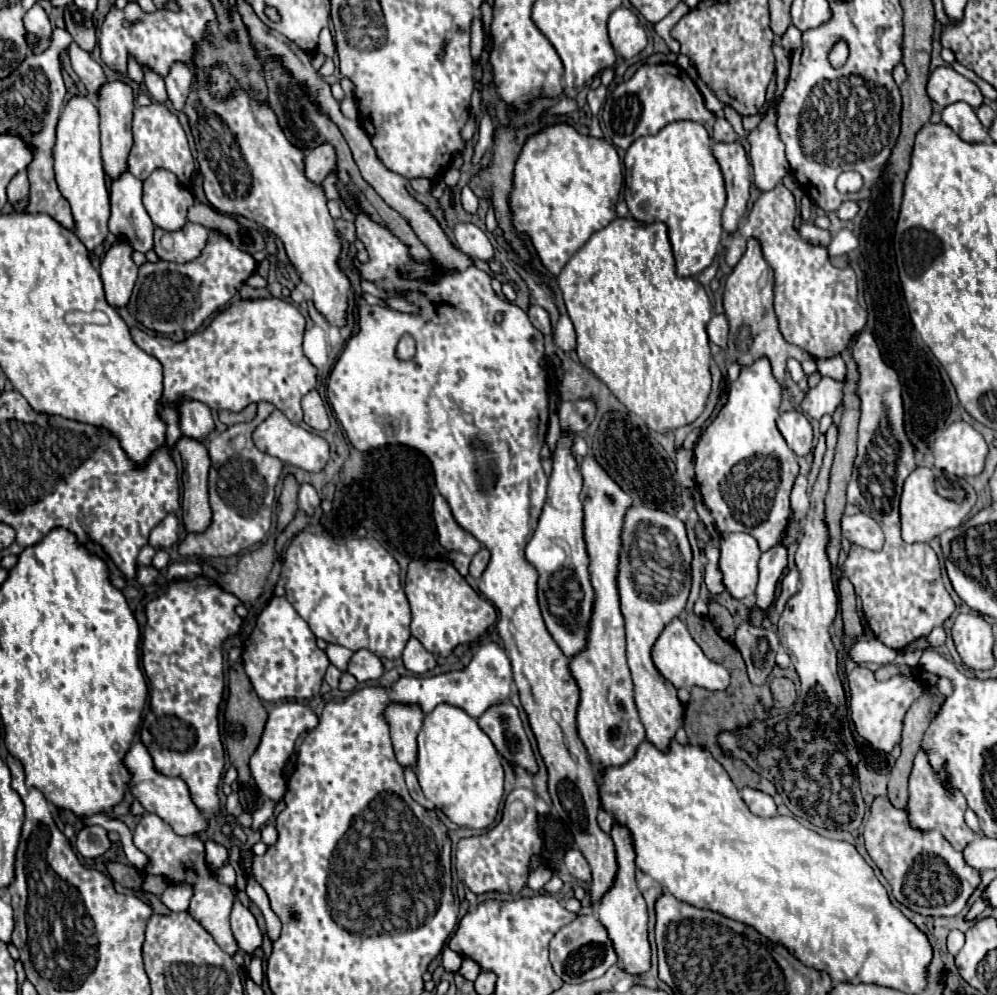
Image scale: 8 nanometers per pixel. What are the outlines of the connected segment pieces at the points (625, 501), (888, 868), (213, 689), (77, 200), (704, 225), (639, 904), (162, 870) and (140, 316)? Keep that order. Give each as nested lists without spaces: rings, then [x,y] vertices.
[[[587,455],[579,467],[583,475],[583,491],[581,491],[581,501],[583,501],[583,531],[585,531],[585,545],[587,545],[587,555],[589,555],[589,573],[591,573],[591,585],[595,591],[595,603],[591,611],[591,619],[587,625],[587,643],[585,649],[579,651],[577,655],[571,657],[569,661],[569,671],[575,677],[579,685],[579,707],[577,707],[577,731],[579,739],[583,741],[591,761],[597,765],[601,771],[603,767],[609,765],[623,765],[627,763],[637,745],[645,739],[645,729],[639,721],[635,701],[633,701],[633,683],[627,667],[627,657],[625,657],[625,619],[621,617],[621,603],[619,603],[619,593],[617,593],[617,569],[619,569],[619,553],[621,553],[621,525],[625,521],[625,513],[633,507],[633,499],[623,493],[623,489],[601,469],[601,465]]]
[[[877,797],[865,825],[865,847],[883,877],[891,885],[893,897],[907,909],[925,917],[953,917],[961,913],[969,895],[979,885],[979,873],[971,869],[939,831],[921,833],[907,825],[905,809],[895,809],[887,797]]]
[[[197,577],[191,581],[175,581],[169,585],[165,595],[151,599],[145,607],[147,625],[143,629],[143,647],[141,647],[141,661],[145,675],[151,683],[151,711],[145,715],[141,725],[141,741],[145,743],[149,755],[153,757],[155,769],[169,777],[179,777],[187,783],[191,791],[191,799],[197,809],[207,815],[219,815],[219,781],[225,767],[223,745],[219,737],[219,703],[223,701],[223,653],[221,643],[239,631],[241,617],[235,613],[235,605],[239,599],[227,591],[223,591],[215,581],[207,577]]]
[[[83,95],[73,97],[57,125],[57,139],[53,147],[55,159],[55,181],[61,195],[69,201],[73,219],[75,219],[75,235],[83,241],[83,245],[93,251],[107,237],[107,221],[109,221],[109,191],[105,183],[105,171],[99,151],[99,115],[97,107]]]
[[[673,121],[657,135],[639,137],[625,153],[625,201],[633,219],[663,221],[669,227],[679,277],[697,277],[707,269],[721,243],[725,181],[709,147],[709,133],[695,121]]]
[[[617,823],[611,831],[611,837],[617,847],[619,871],[617,871],[613,887],[605,893],[605,897],[597,905],[597,915],[599,915],[601,925],[607,929],[613,949],[621,961],[621,969],[629,975],[643,975],[651,969],[651,957],[649,957],[649,941],[647,941],[647,905],[635,883],[635,863],[633,863],[635,851],[633,851],[627,829],[619,827]]]
[[[151,813],[143,815],[141,821],[137,823],[137,827],[133,831],[133,843],[149,859],[141,871],[143,875],[159,875],[173,885],[187,883],[193,887],[193,897],[191,897],[187,911],[191,913],[191,917],[197,923],[201,923],[211,933],[211,937],[217,941],[217,945],[223,951],[233,955],[239,949],[233,939],[231,927],[229,927],[229,913],[231,913],[235,895],[231,893],[231,889],[227,885],[219,883],[215,879],[213,871],[209,869],[209,865],[205,861],[205,843],[197,835],[189,835],[189,837],[177,835],[161,817],[151,815]]]
[[[209,231],[209,241],[203,253],[189,263],[143,263],[139,267],[137,283],[127,305],[127,311],[147,329],[157,333],[195,333],[207,317],[217,309],[227,305],[231,297],[241,289],[241,285],[255,273],[257,261],[251,253],[237,249],[225,233]]]

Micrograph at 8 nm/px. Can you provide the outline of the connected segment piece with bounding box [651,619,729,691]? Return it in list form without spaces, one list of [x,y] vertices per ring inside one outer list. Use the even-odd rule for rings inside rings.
[[[673,619],[661,631],[661,635],[657,637],[657,641],[655,641],[653,649],[651,649],[651,655],[653,655],[653,663],[659,669],[659,673],[667,681],[671,681],[677,689],[681,689],[681,687],[691,689],[693,685],[697,685],[697,687],[705,687],[709,691],[723,691],[729,685],[729,671],[723,665],[717,665],[717,663],[709,661],[703,655],[701,647],[693,641],[693,637],[689,635],[685,623],[681,623],[679,619]]]

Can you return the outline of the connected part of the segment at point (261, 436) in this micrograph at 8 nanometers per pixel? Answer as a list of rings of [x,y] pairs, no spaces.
[[[275,409],[253,433],[253,441],[257,449],[261,449],[267,455],[273,455],[281,459],[283,463],[291,463],[295,467],[301,467],[305,471],[321,471],[329,459],[329,445],[319,435],[291,423],[279,409]]]

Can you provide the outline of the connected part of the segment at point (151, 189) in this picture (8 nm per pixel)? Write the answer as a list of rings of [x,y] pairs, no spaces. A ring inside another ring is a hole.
[[[155,169],[143,181],[143,205],[151,221],[165,231],[177,231],[187,223],[187,209],[193,201],[193,195],[183,189],[175,173]]]

